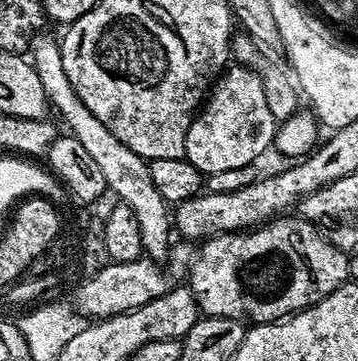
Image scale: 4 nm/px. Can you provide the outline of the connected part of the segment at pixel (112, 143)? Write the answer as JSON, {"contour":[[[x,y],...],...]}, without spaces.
{"contour":[[[44,34],[34,35],[31,45],[28,47],[27,54],[35,68],[35,76],[39,76],[39,81],[43,84],[43,92],[46,101],[54,111],[61,113],[63,121],[69,125],[68,133],[79,144],[83,144],[83,149],[92,156],[97,162],[99,169],[103,172],[103,180],[110,191],[113,190],[118,195],[120,201],[126,202],[135,212],[135,217],[139,219],[139,232],[143,232],[144,257],[153,259],[154,262],[161,264],[169,257],[171,241],[169,242],[169,230],[171,234],[171,206],[170,203],[159,196],[159,191],[155,189],[155,184],[151,181],[151,172],[146,159],[141,158],[103,120],[98,120],[91,113],[91,108],[79,100],[79,96],[71,88],[71,80],[67,80],[67,71],[63,69],[63,52],[61,51],[60,41],[56,37],[43,36]]]}

